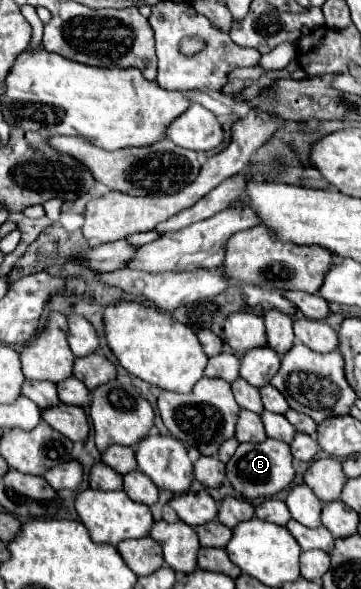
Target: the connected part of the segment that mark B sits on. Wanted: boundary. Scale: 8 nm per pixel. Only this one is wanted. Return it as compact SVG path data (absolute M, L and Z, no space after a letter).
M267 438L265 442L239 444L235 454L225 464L225 476L243 498L269 498L275 492L287 488L291 480L295 478L293 456L291 456L289 444L281 440L273 440L273 438Z

